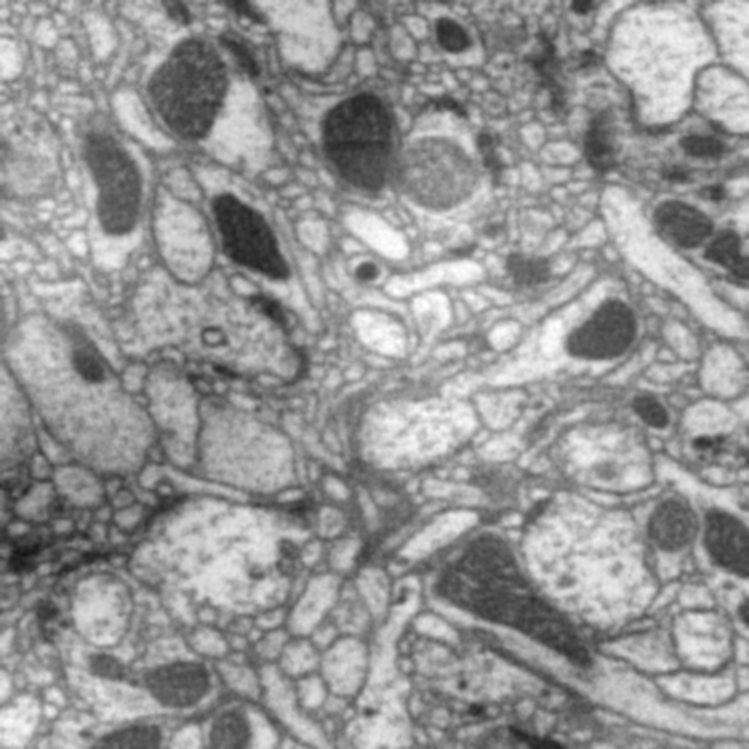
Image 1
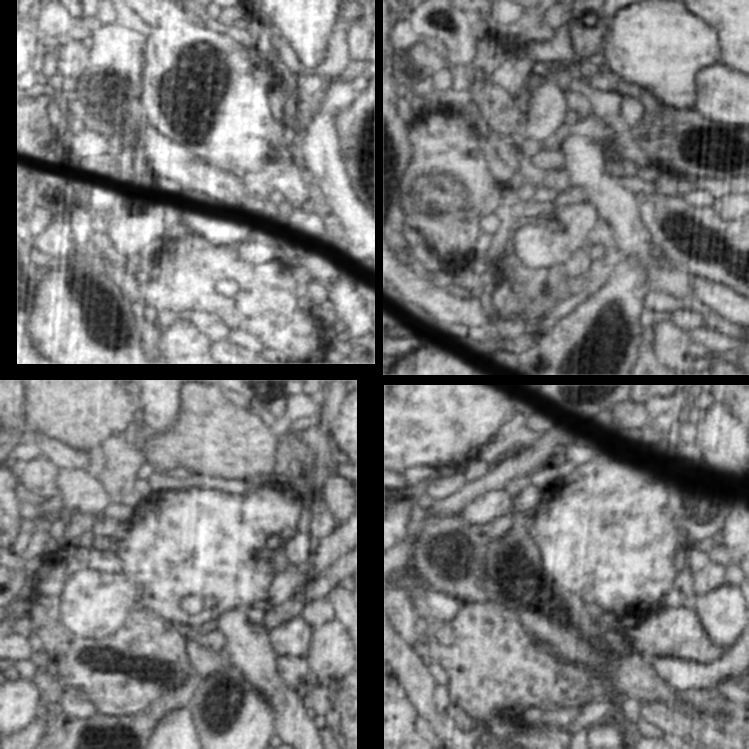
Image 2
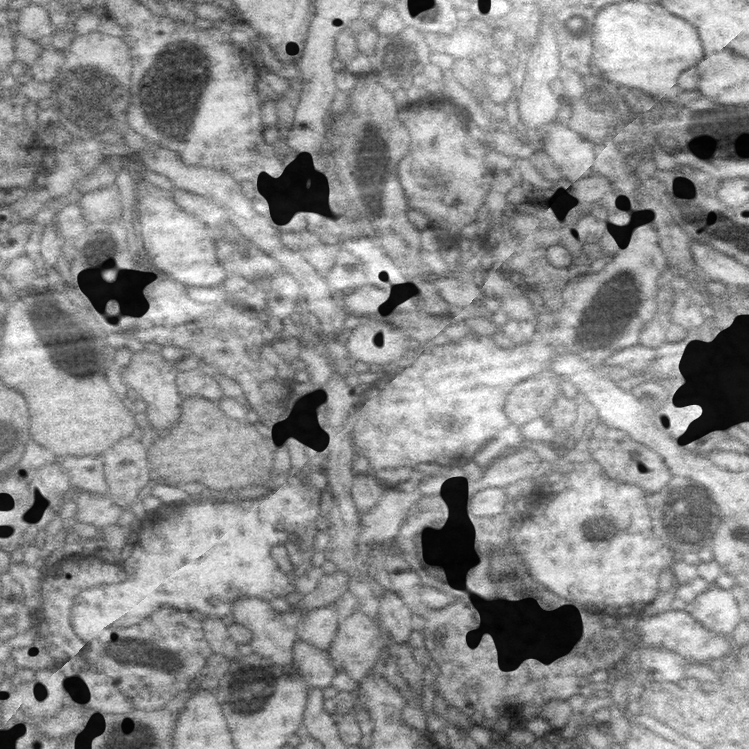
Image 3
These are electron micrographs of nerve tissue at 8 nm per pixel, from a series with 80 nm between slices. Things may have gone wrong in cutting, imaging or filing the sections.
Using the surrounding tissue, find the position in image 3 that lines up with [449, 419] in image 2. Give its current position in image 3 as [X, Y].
[441, 420]

